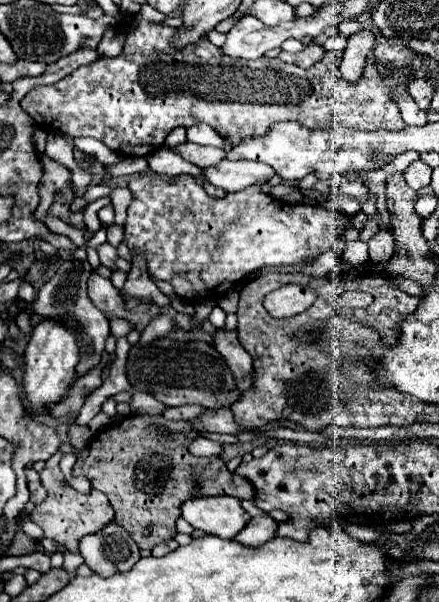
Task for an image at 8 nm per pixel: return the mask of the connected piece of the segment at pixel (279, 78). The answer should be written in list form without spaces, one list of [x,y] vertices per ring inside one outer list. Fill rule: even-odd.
[[[142,20],[142,22],[138,22],[136,30],[128,34],[126,44],[124,44],[124,50],[122,50],[120,56],[116,56],[116,58],[100,58],[100,60],[96,60],[96,62],[92,62],[92,64],[88,64],[88,66],[80,66],[78,70],[74,70],[74,72],[68,74],[68,76],[64,76],[60,82],[56,82],[56,84],[52,84],[52,86],[36,86],[36,88],[32,88],[32,90],[20,100],[20,106],[22,106],[22,108],[34,118],[34,122],[36,122],[38,126],[42,126],[42,128],[46,128],[46,126],[48,126],[48,128],[54,128],[54,130],[60,130],[60,132],[64,132],[64,134],[68,134],[68,136],[72,136],[72,138],[78,138],[78,136],[96,138],[96,140],[100,140],[102,144],[106,144],[108,148],[112,148],[114,152],[120,152],[120,154],[124,154],[124,156],[146,156],[150,150],[156,150],[156,148],[160,148],[160,146],[164,144],[164,140],[166,140],[166,136],[168,136],[168,132],[170,132],[172,128],[176,128],[176,126],[188,128],[188,126],[194,126],[194,124],[198,124],[198,122],[204,122],[204,124],[212,126],[212,128],[214,128],[216,132],[220,132],[220,134],[228,134],[228,136],[232,138],[232,144],[238,144],[238,140],[244,138],[244,136],[260,136],[260,134],[266,132],[266,126],[268,126],[268,124],[272,124],[272,122],[286,122],[286,120],[294,120],[294,122],[306,124],[306,126],[310,126],[310,128],[312,128],[312,126],[330,128],[330,126],[336,124],[336,122],[340,122],[340,124],[344,124],[344,126],[350,126],[350,128],[358,128],[358,130],[380,130],[380,128],[398,130],[398,128],[404,128],[404,126],[398,126],[398,106],[394,104],[392,94],[398,90],[398,84],[400,84],[400,88],[406,90],[406,88],[410,86],[410,82],[416,80],[416,76],[414,76],[412,68],[408,68],[408,66],[398,68],[398,66],[394,66],[394,64],[376,60],[374,52],[368,54],[362,76],[360,76],[354,84],[348,84],[348,82],[342,78],[342,74],[340,74],[342,52],[338,52],[338,54],[336,54],[336,52],[326,52],[324,58],[322,58],[316,66],[304,70],[304,68],[298,68],[298,66],[292,66],[292,64],[284,64],[282,60],[276,60],[276,58],[266,58],[266,56],[262,56],[262,58],[258,58],[258,60],[228,60],[226,56],[220,56],[220,48],[218,48],[218,46],[212,46],[212,44],[208,42],[208,38],[204,38],[204,40],[200,40],[200,42],[196,42],[196,44],[184,48],[184,50],[176,50],[176,48],[172,48],[172,44],[170,44],[170,40],[172,40],[174,34],[176,34],[176,28],[168,28],[168,26],[160,26],[160,24],[156,24],[156,22],[146,22],[146,20]]]

